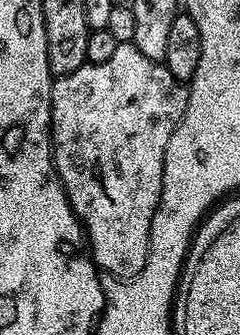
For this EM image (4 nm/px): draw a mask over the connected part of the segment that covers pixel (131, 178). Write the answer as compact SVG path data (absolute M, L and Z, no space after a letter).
M132 42L118 43L115 54L111 54L111 58L107 58L107 62L102 64L86 62L82 68L75 70L69 76L59 76L53 81L53 122L51 125L53 165L57 168L57 177L61 179L61 185L65 187L65 196L69 199L69 205L71 205L74 214L81 222L83 236L87 241L87 248L91 253L93 263L97 265L102 273L110 272L108 274L110 277L132 278L138 276L147 262L151 222L161 201L167 146L171 142L173 131L183 118L188 101L189 94L186 85L182 81L176 80L171 74L171 70L166 68L164 63L147 58L147 54L139 51Z

